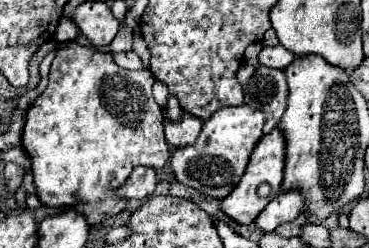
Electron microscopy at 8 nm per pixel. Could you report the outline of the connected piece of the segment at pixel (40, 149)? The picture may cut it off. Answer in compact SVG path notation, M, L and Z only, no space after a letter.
M66 43L58 49L48 89L26 111L26 125L22 133L22 145L32 159L36 197L44 207L74 207L88 205L92 211L78 211L86 217L90 227L120 215L126 211L128 201L118 197L116 191L126 183L130 173L138 167L164 167L170 159L170 147L164 139L164 117L152 95L152 73L126 71L112 61L112 53L100 53L78 43Z

